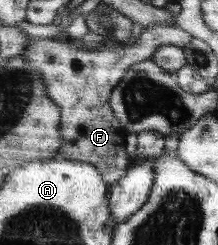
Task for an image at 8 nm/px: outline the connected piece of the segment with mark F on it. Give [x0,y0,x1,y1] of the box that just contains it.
[21,24,193,184]

